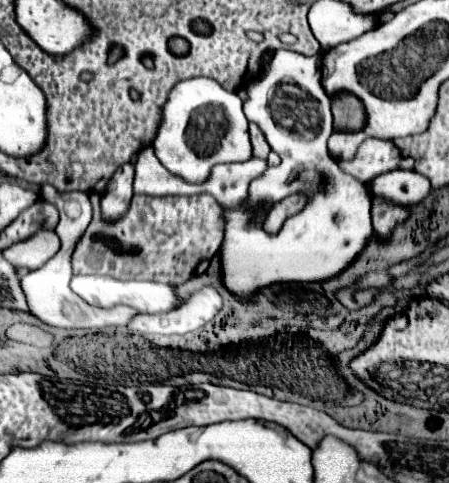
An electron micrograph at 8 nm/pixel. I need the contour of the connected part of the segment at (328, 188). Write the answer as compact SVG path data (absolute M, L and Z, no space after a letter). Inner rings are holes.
M275 51L265 75L253 81L249 87L249 99L243 105L243 111L249 121L257 123L263 131L267 143L281 157L281 165L277 169L269 169L263 177L257 177L249 185L249 201L241 205L241 209L223 209L225 213L225 237L219 249L221 259L221 279L223 285L243 303L251 303L253 297L271 285L281 283L323 283L339 277L345 269L349 269L357 257L361 257L365 245L373 237L371 227L371 193L365 183L357 181L353 175L347 175L339 169L337 161L331 159L327 151L327 139L333 133L333 117L331 117L331 97L325 93L321 85L321 55L305 57L295 51ZM291 193L309 195L309 203L305 209L285 221L277 235L269 235L261 229L263 219L267 215L267 207L289 197Z

